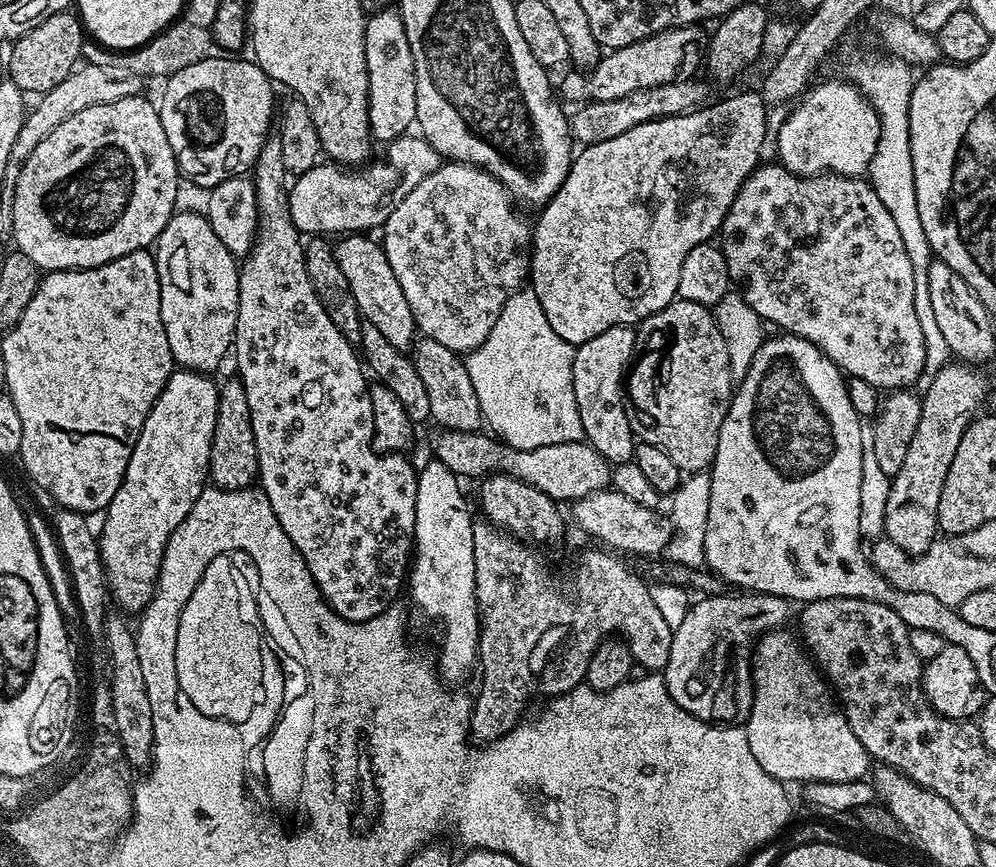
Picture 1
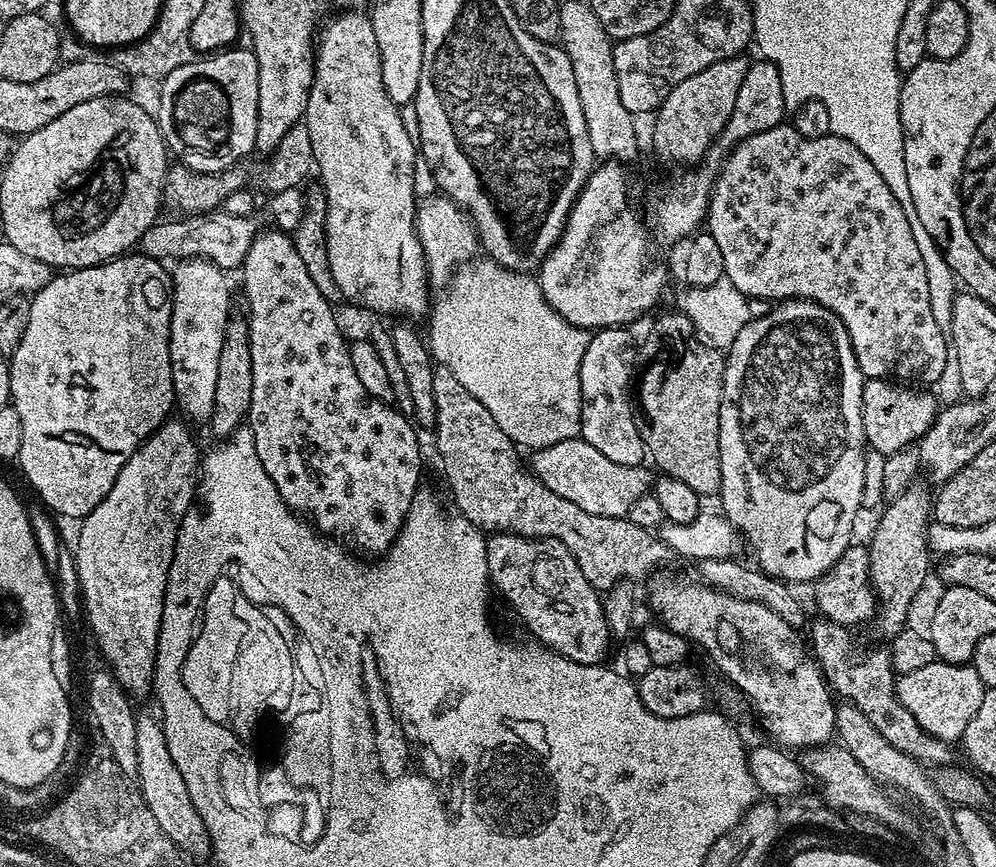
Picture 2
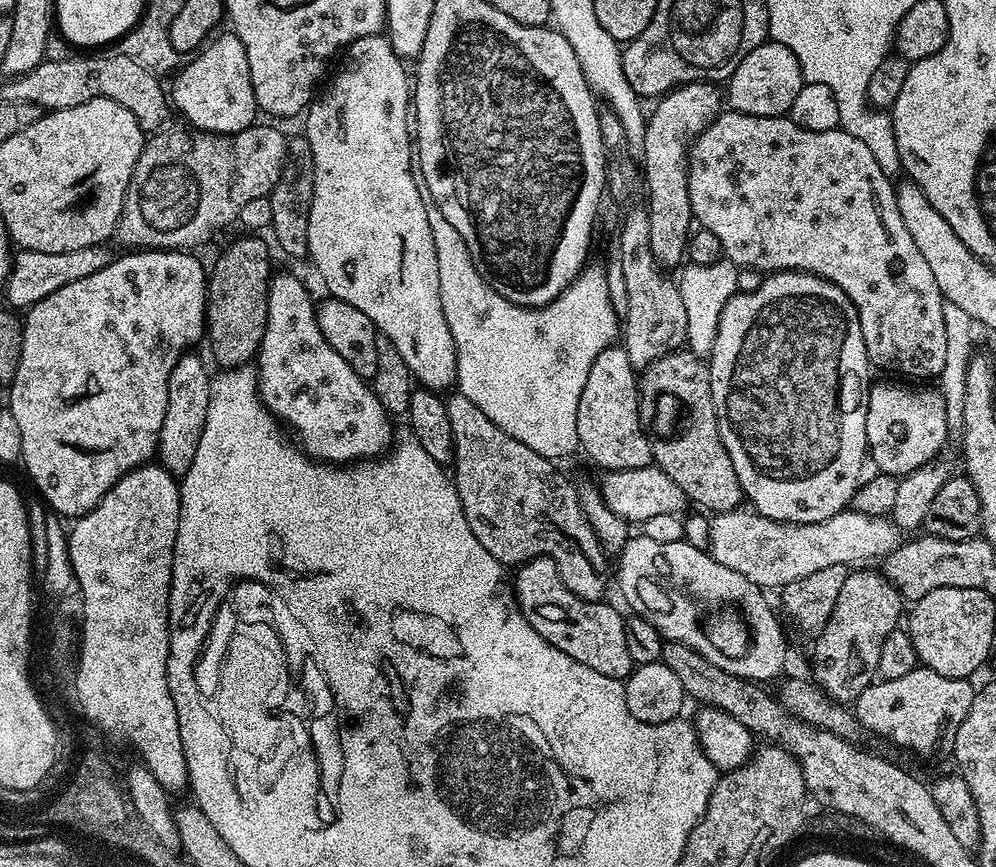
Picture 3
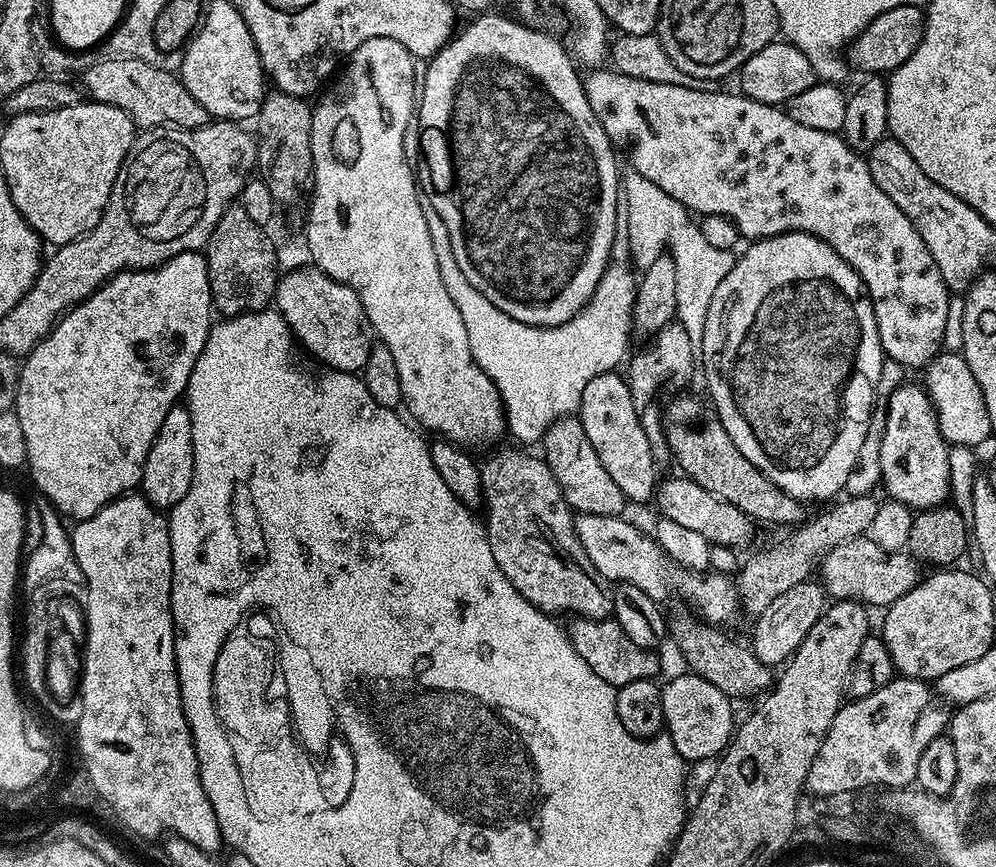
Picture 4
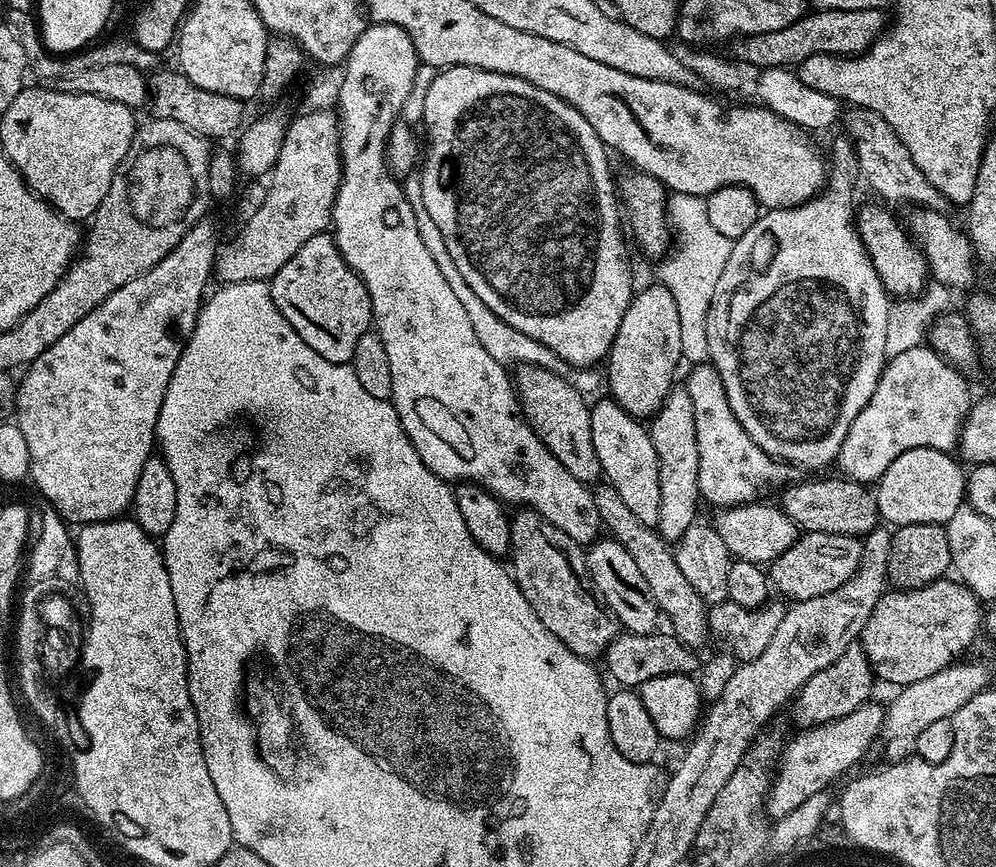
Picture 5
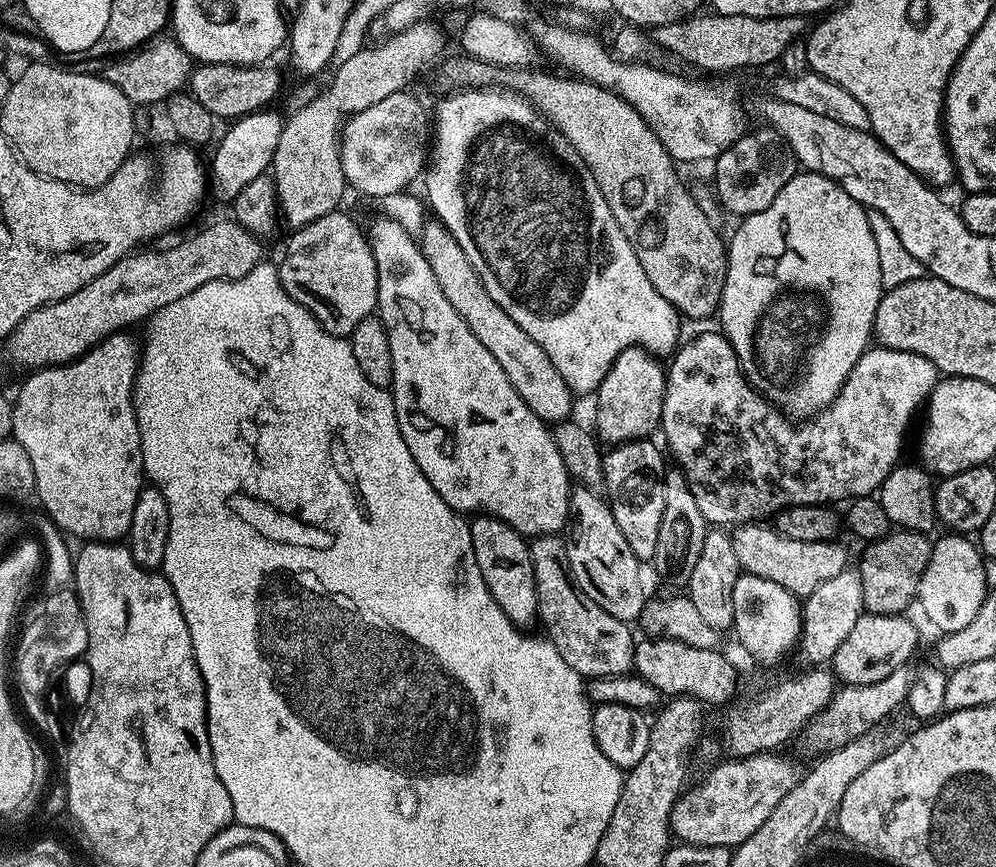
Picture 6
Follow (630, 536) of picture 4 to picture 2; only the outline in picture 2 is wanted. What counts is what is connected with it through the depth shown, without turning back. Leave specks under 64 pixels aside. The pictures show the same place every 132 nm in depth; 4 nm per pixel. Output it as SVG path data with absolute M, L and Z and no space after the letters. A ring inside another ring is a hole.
M656 574L647 581L648 584L648 604L654 611L660 615L659 623L670 629L672 632L678 633L679 636L684 636L693 645L696 644L700 648L704 648L704 652L710 659L716 663L718 671L724 675L723 679L729 684L736 685L740 689L740 693L747 698L749 705L760 715L760 720L764 723L764 728L773 736L771 739L775 741L780 748L784 750L807 750L810 748L818 748L821 744L827 744L836 736L836 705L834 693L824 678L824 673L820 670L820 665L810 655L809 649L800 641L801 633L797 629L792 628L786 622L782 622L782 618L778 618L778 614L774 614L774 610L766 610L766 606L762 606L762 602L750 602L744 598L734 598L730 594L726 594L722 590L710 587L709 584L697 582L695 579L683 580L680 576L660 576L664 574Z

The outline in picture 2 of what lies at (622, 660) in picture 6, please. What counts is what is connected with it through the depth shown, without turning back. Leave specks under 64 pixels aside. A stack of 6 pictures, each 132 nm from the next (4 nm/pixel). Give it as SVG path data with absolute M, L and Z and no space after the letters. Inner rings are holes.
M434 367L434 406L436 452L456 503L455 511L475 528L485 534L516 532L520 536L545 536L562 542L574 554L574 562L578 562L586 582L597 590L609 590L620 580L640 582L663 569L660 567L670 553L659 535L634 526L623 516L590 514L582 506L574 506L570 498L554 494L550 486L529 471L525 461L520 461L513 437L504 433L492 409L460 381L451 367Z

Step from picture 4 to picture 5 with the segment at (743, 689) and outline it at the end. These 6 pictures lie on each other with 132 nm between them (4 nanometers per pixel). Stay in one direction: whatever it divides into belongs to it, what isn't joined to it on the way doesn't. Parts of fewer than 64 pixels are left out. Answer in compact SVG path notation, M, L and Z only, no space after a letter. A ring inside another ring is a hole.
M600 482L594 488L594 506L598 506L598 514L600 515L601 525L610 531L611 539L616 540L624 547L626 554L630 554L630 558L634 558L634 563L638 566L638 571L642 573L642 582L646 582L648 593L652 595L652 600L656 604L657 609L668 619L667 627L670 629L671 635L681 640L687 648L700 650L704 643L709 643L710 633L708 630L708 608L703 598L698 594L698 590L694 590L694 586L690 586L690 582L686 582L686 578L682 574L682 570L678 570L678 562L676 561L676 553L673 545L669 541L660 537L659 531L653 525L638 522L638 518L634 518L634 514L626 507L626 502L622 502L618 490L614 490L611 484Z

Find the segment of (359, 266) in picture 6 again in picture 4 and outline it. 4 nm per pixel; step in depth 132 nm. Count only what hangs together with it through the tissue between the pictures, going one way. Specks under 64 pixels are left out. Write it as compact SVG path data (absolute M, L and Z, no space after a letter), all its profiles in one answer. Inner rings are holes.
M307 266L285 271L279 277L274 297L275 311L288 324L288 331L297 341L304 343L304 348L312 356L317 356L333 372L363 373L366 358L370 358L370 350L374 343L372 323L358 298L358 294L350 286L330 278L323 270L315 266Z

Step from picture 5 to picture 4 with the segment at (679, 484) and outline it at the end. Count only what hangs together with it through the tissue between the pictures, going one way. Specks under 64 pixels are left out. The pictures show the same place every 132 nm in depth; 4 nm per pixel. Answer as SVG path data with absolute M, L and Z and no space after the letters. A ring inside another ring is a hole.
M673 322L665 326L662 330L658 330L656 335L647 341L648 344L636 357L633 355L627 361L626 379L628 389L630 390L630 398L634 398L634 410L640 416L642 422L642 430L646 430L646 442L650 442L650 450L656 455L657 461L664 462L669 459L668 439L664 433L664 421L662 419L661 405L656 405L656 395L659 394L660 388L680 388L676 390L684 390L688 383L692 380L692 375L698 372L698 357L694 354L694 350L690 346L690 338L686 335L686 330L682 330L682 326L678 322Z

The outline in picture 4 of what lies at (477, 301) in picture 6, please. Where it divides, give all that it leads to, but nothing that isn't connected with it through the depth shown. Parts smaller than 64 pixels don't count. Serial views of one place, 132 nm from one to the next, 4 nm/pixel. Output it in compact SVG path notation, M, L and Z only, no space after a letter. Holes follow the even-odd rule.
M564 417L556 420L548 428L542 441L542 458L550 466L555 481L562 490L563 497L572 511L578 514L602 514L603 516L621 515L627 507L628 501L622 490L615 485L614 478L610 477L606 468L598 459L586 430L577 417Z

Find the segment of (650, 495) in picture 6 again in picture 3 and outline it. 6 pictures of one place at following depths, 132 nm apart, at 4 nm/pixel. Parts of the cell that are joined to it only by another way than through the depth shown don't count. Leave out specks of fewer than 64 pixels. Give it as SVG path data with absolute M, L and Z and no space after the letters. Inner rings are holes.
M609 346L594 358L582 398L578 398L580 448L600 470L638 470L653 463L652 441L640 425L638 372L623 346Z

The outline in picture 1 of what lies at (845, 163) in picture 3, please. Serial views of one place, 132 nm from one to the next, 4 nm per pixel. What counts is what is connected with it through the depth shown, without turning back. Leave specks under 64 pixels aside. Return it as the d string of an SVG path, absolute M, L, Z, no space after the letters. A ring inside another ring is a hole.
M779 162L761 163L742 182L724 223L720 225L718 244L726 258L728 279L738 287L739 295L758 314L761 320L776 324L781 333L806 338L829 356L845 377L862 379L879 390L908 390L912 383L924 375L926 366L926 338L922 338L922 322L918 322L918 310L914 310L914 266L910 266L910 254L906 254L906 245L902 243L902 234L898 234L898 225L890 218L890 210L882 206L882 198L873 190L867 179L858 176L837 176L835 172L826 172L822 176L795 176Z

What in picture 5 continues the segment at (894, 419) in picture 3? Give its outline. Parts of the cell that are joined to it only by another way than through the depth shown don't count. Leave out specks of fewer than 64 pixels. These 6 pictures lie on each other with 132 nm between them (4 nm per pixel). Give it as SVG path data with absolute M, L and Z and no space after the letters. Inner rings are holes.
M915 447L890 464L876 484L876 505L890 526L938 524L944 526L964 503L966 474L949 453L932 447Z

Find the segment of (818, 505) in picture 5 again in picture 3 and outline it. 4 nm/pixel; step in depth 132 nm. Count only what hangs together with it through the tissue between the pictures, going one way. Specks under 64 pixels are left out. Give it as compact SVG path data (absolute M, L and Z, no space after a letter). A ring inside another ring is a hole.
M677 350L643 369L640 425L652 441L655 467L670 474L697 509L719 514L737 511L745 503L738 474L734 474L734 462L730 462L730 454L720 437L710 374L701 357L687 350Z

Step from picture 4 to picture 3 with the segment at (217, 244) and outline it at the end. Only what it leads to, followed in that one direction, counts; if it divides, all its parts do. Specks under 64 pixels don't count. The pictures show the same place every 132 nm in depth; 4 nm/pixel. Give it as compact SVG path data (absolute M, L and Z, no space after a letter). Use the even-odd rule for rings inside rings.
M242 234L220 257L208 272L208 307L206 309L206 344L212 347L212 356L221 369L242 368L253 363L260 351L262 334L266 330L268 313L268 284L272 281L272 256L256 234Z

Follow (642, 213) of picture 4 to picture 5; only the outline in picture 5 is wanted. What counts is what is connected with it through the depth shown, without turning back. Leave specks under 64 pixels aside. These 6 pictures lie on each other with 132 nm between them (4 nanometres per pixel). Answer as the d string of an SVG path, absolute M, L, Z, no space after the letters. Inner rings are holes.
M676 192L669 197L669 223L674 229L675 243L677 240L680 247L676 253L674 250L671 255L657 263L661 264L657 266L655 276L659 283L666 286L666 290L670 290L670 294L674 294L674 303L678 306L678 319L682 329L682 357L688 362L708 360L706 318L710 302L714 298L714 286L718 286L718 278L722 278L722 270L726 270L726 262L730 262L734 243L710 223L706 206L707 201L696 195Z

